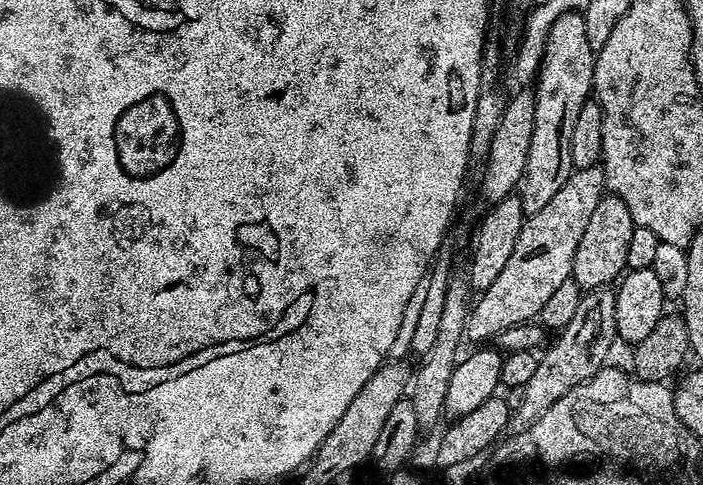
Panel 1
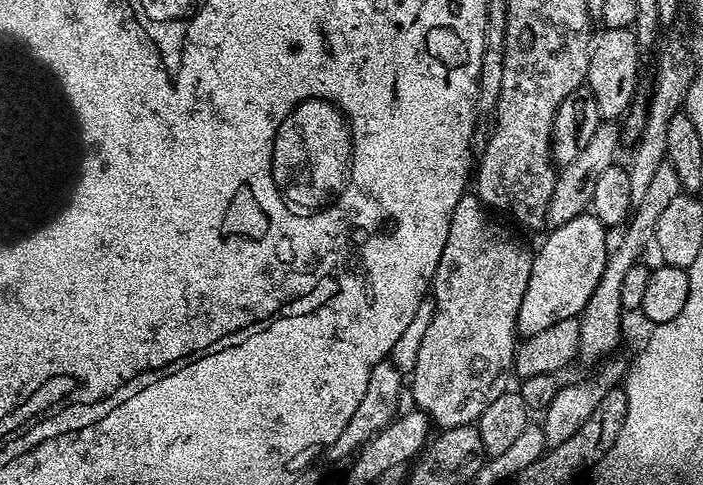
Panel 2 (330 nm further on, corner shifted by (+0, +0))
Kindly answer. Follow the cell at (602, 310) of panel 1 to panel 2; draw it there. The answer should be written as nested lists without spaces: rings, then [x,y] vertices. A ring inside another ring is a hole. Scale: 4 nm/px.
[[[667,162],[658,166],[658,170],[651,176],[650,186],[642,200],[634,204],[634,211],[623,229],[624,237],[620,245],[613,247],[608,254],[608,261],[602,270],[602,276],[598,278],[598,284],[594,286],[594,292],[590,294],[590,300],[586,302],[583,312],[578,319],[580,322],[580,350],[579,359],[596,360],[608,358],[613,355],[616,343],[620,340],[620,315],[625,315],[626,310],[622,306],[622,274],[630,270],[641,259],[644,252],[644,244],[651,245],[656,235],[656,223],[658,217],[666,210],[666,205],[675,196],[681,195],[682,189],[678,174],[674,174],[674,166]]]

